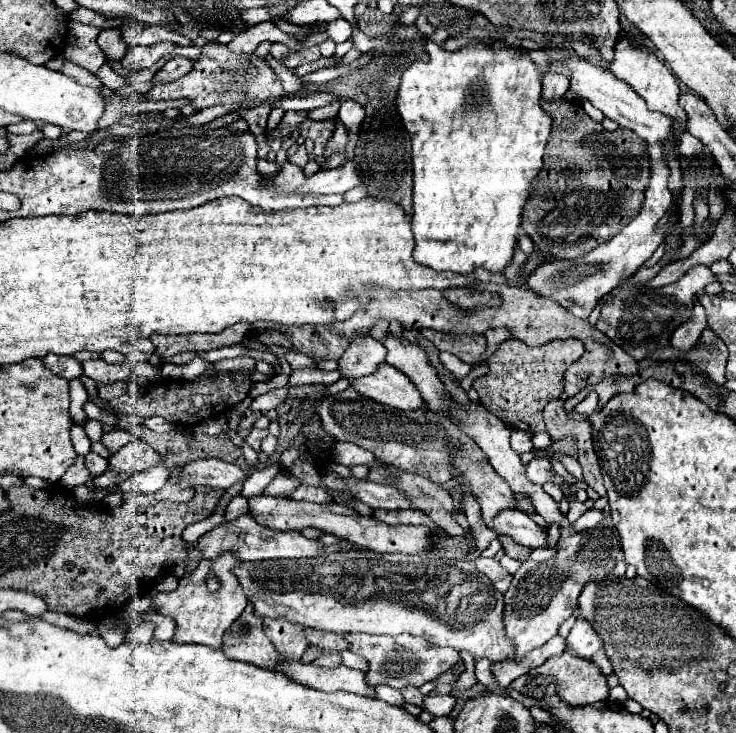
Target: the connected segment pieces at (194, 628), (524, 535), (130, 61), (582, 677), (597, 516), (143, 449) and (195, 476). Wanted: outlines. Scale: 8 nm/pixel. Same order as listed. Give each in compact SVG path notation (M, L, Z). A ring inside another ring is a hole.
M224 551L220 557L216 557L212 561L202 559L200 565L192 573L186 573L178 581L176 591L172 591L172 593L152 591L154 607L158 607L162 615L168 615L176 621L176 633L174 633L172 641L176 641L176 643L200 643L200 645L208 645L212 649L220 649L224 631L240 617L240 613L244 611L244 607L248 603L236 575L232 573L236 563L240 563L240 559L236 557L236 551ZM210 573L214 573L218 583L220 583L218 591L208 591L208 587L206 587Z
M506 509L502 511L494 523L490 525L496 533L510 535L516 543L526 547L546 547L548 533L538 523L532 521L532 517L520 509Z
M162 41L162 43L154 43L154 45L134 45L128 49L128 53L122 59L122 65L130 71L140 71L140 69L148 69L154 63L158 63L162 57L170 55L178 45L170 43L170 41Z
M562 653L558 657L548 659L544 665L528 671L528 675L522 675L520 679L514 679L510 683L510 689L528 695L528 697L536 697L540 699L540 695L544 695L544 691L548 689L548 685L556 687L556 695L560 695L560 699L564 703L568 703L570 707L580 707L580 705L592 705L598 701L604 701L608 697L608 685L606 685L606 677L600 673L600 669L582 657L576 657L572 653Z
M590 509L590 511L586 511L578 521L572 523L572 529L574 529L574 531L588 531L588 529L596 527L604 517L602 511L598 511L598 509Z
M132 439L126 447L114 453L108 461L110 461L110 469L126 471L134 475L134 473L156 467L162 461L162 457L154 449L150 449L150 445L146 445L142 439Z
M198 459L184 465L184 477L188 479L188 487L196 485L210 485L218 489L230 489L234 483L244 483L246 473L222 459Z

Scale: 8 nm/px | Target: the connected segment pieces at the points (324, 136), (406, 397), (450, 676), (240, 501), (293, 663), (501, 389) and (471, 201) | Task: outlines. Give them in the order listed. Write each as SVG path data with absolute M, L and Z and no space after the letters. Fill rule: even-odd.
M302 111L300 113L302 115L302 123L300 123L300 131L302 131L302 135L304 137L310 137L312 141L314 141L314 149L316 149L316 157L320 157L322 155L322 149L324 149L324 145L326 145L326 141L328 141L328 137L332 135L332 131L334 131L334 123L336 123L336 119L326 119L326 121L310 121L308 117L306 117L306 113Z
M382 363L382 367L378 367L378 371L372 375L350 379L350 385L360 391L360 395L394 409L410 411L424 405L424 399L420 391L416 391L416 385L402 371L388 363Z
M460 663L458 665L458 671L446 671L444 675L440 675L436 681L438 681L438 693L442 693L442 695L446 695L446 693L450 693L450 689L452 689L452 683L454 683L454 679L456 679L456 675L458 673L462 673L464 671L464 665Z
M236 495L236 497L228 503L228 507L226 507L226 511L224 511L224 519L226 519L226 521L232 521L232 519L238 519L240 515L246 515L246 513L248 513L248 501L246 501L246 497Z
M282 659L280 667L282 673L292 677L296 683L302 683L306 687L312 687L316 691L332 693L332 691L348 691L356 695L374 697L374 689L370 689L362 677L362 671L348 669L344 665L340 667L318 667L314 663L302 663L296 659Z
M510 339L498 345L498 349L486 359L490 373L474 381L474 389L488 411L512 427L542 431L542 409L548 401L558 399L564 391L562 375L566 367L580 359L584 345L580 339L556 339L542 347L528 347L522 341Z
M504 41L494 43L472 43L458 51L446 51L440 45L428 43L426 45L428 61L416 59L404 73L402 83L396 97L396 109L404 123L404 129L412 141L412 171L414 171L414 213L412 213L412 231L416 239L414 259L422 265L428 265L436 271L454 271L454 273L472 273L474 269L482 267L488 271L504 271L506 263L512 259L516 241L518 241L518 227L520 227L520 213L530 193L530 181L542 169L542 153L552 133L552 117L542 111L542 73L538 71L536 63L528 57L526 51L520 47L510 47Z

